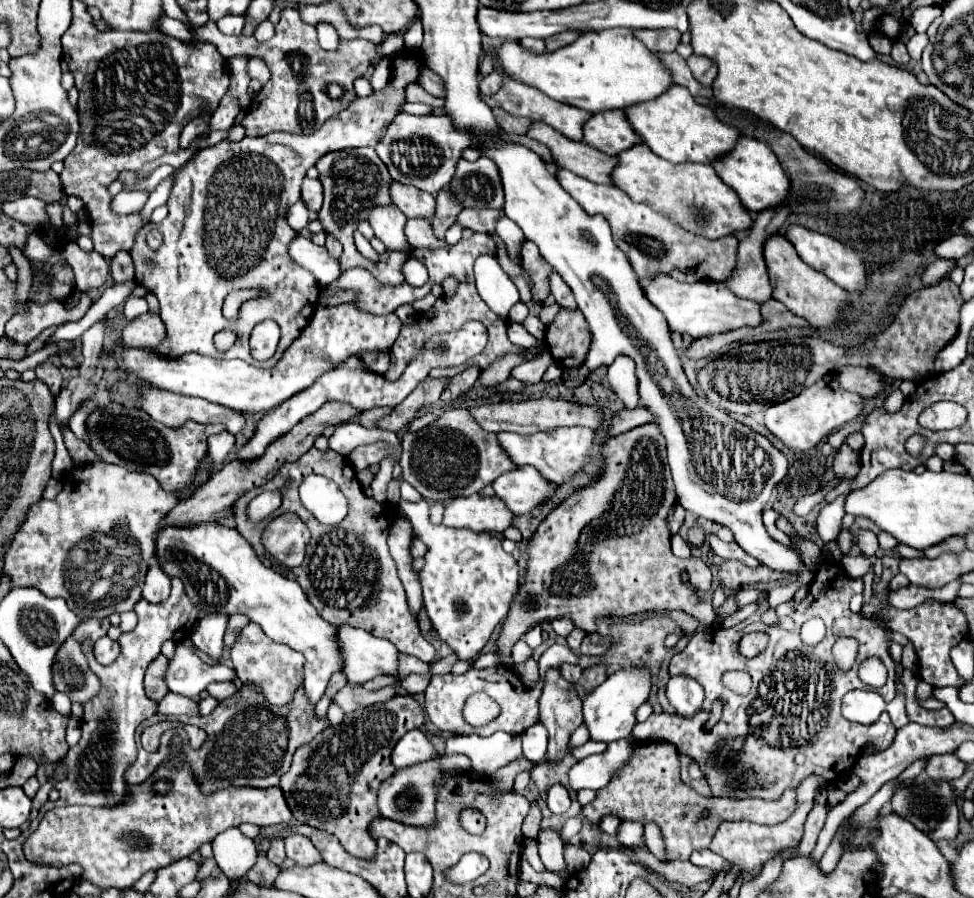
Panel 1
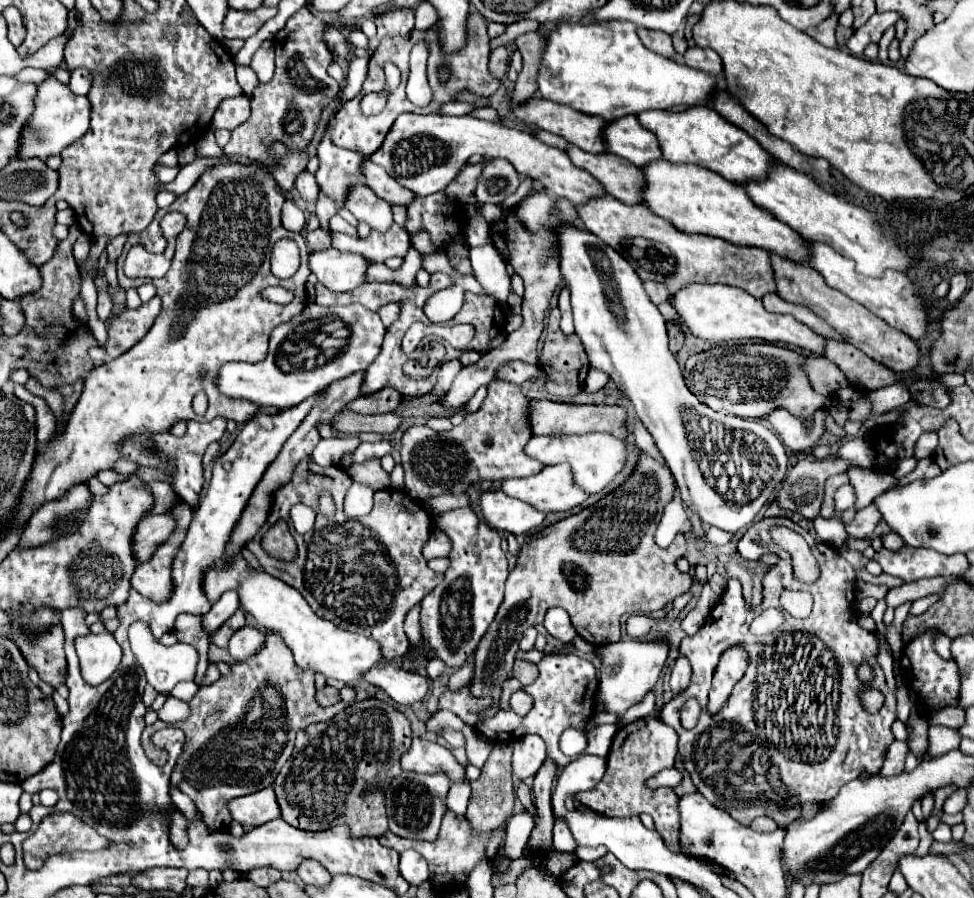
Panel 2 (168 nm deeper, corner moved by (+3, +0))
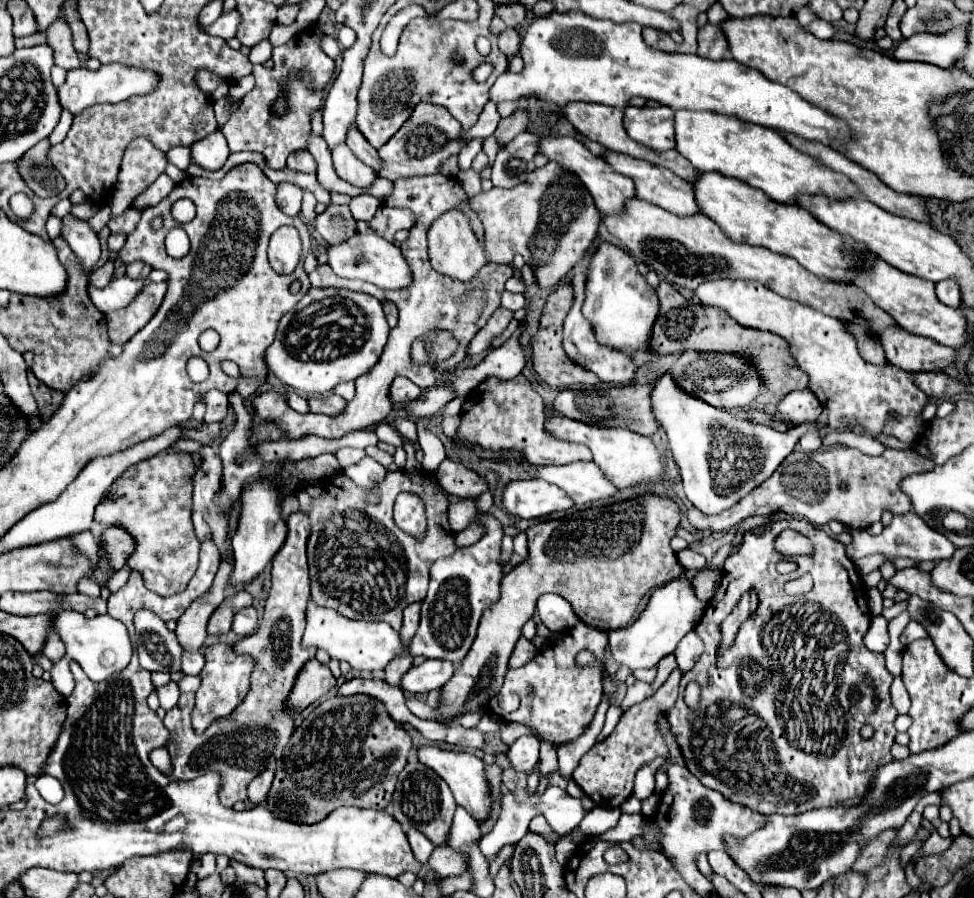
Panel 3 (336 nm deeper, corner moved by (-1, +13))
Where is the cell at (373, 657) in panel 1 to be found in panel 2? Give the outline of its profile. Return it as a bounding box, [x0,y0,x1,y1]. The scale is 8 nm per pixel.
[359,658,427,706]

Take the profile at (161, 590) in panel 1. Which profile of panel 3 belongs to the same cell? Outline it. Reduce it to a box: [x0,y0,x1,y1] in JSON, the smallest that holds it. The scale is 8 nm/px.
[95,449,199,595]

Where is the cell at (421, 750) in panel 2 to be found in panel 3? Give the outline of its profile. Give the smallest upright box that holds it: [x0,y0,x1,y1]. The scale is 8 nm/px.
[419,747,493,823]

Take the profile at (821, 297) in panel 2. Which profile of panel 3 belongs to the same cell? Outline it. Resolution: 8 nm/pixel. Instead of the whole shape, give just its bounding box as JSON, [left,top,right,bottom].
[879,327,955,373]

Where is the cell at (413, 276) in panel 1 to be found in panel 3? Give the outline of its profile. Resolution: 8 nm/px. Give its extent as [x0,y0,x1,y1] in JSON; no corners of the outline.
[329,233,411,289]

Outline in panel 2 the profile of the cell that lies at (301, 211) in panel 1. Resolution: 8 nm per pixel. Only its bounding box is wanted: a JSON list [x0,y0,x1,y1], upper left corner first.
[283,200,305,232]

